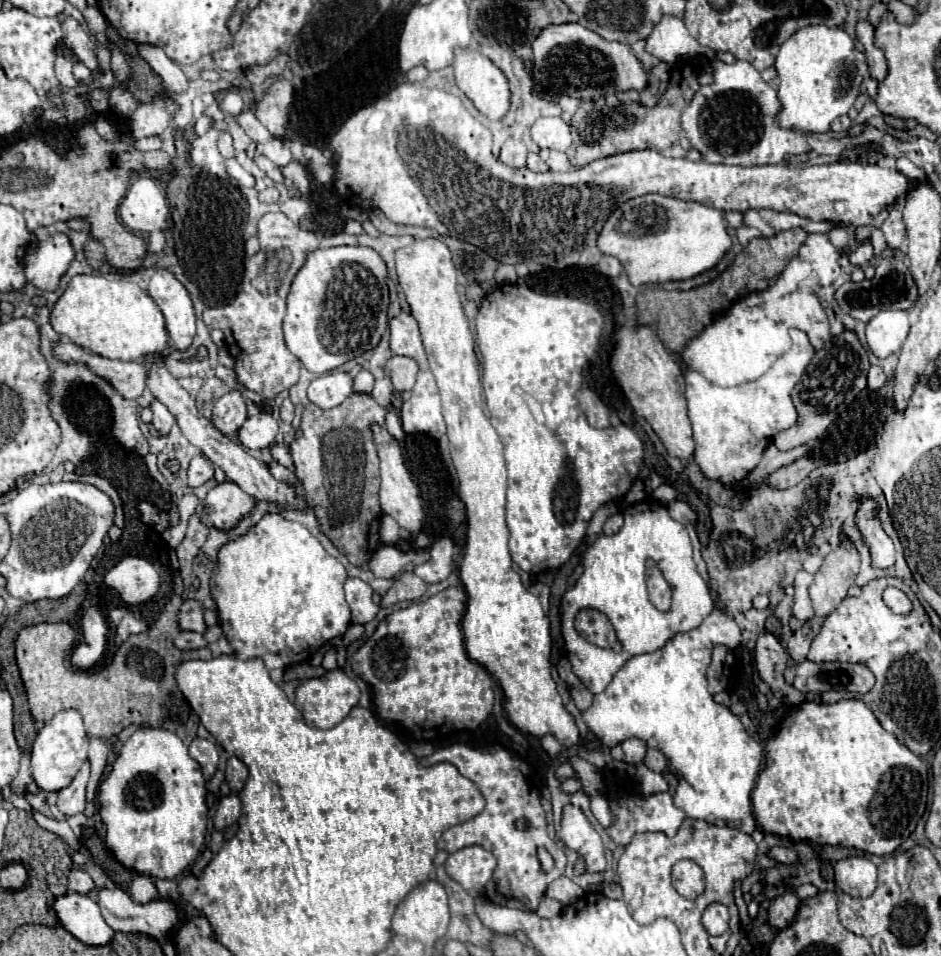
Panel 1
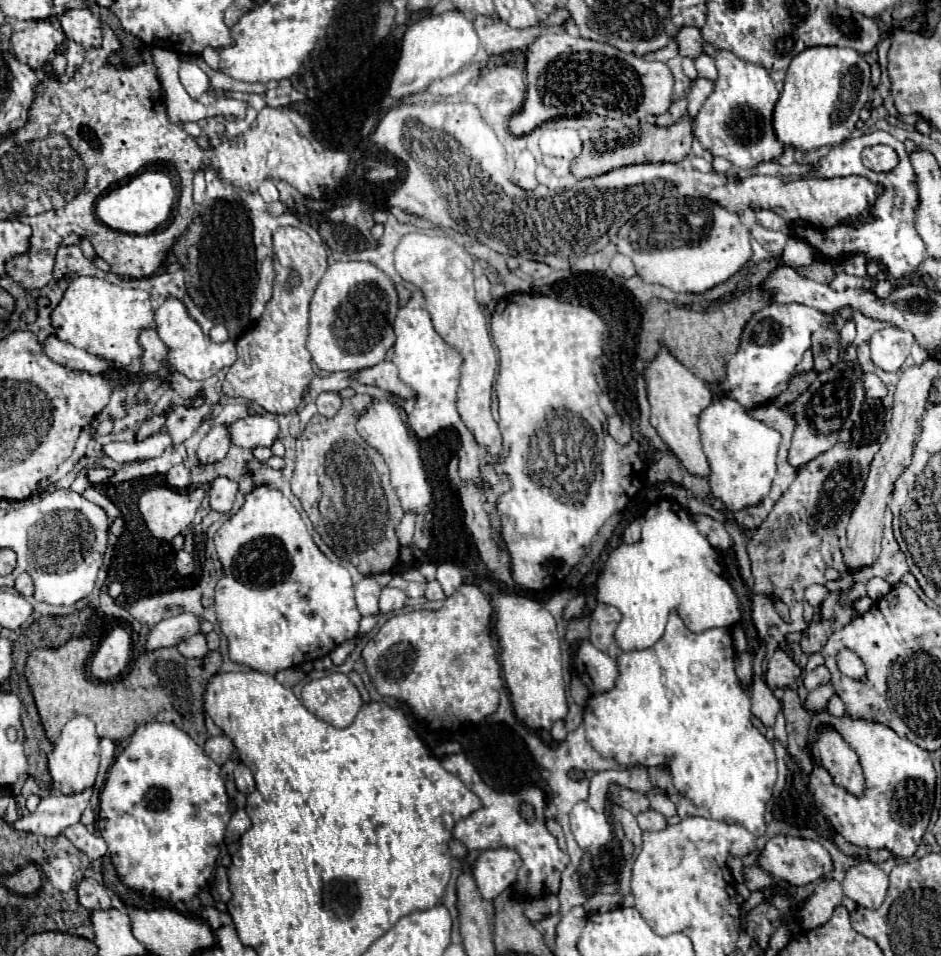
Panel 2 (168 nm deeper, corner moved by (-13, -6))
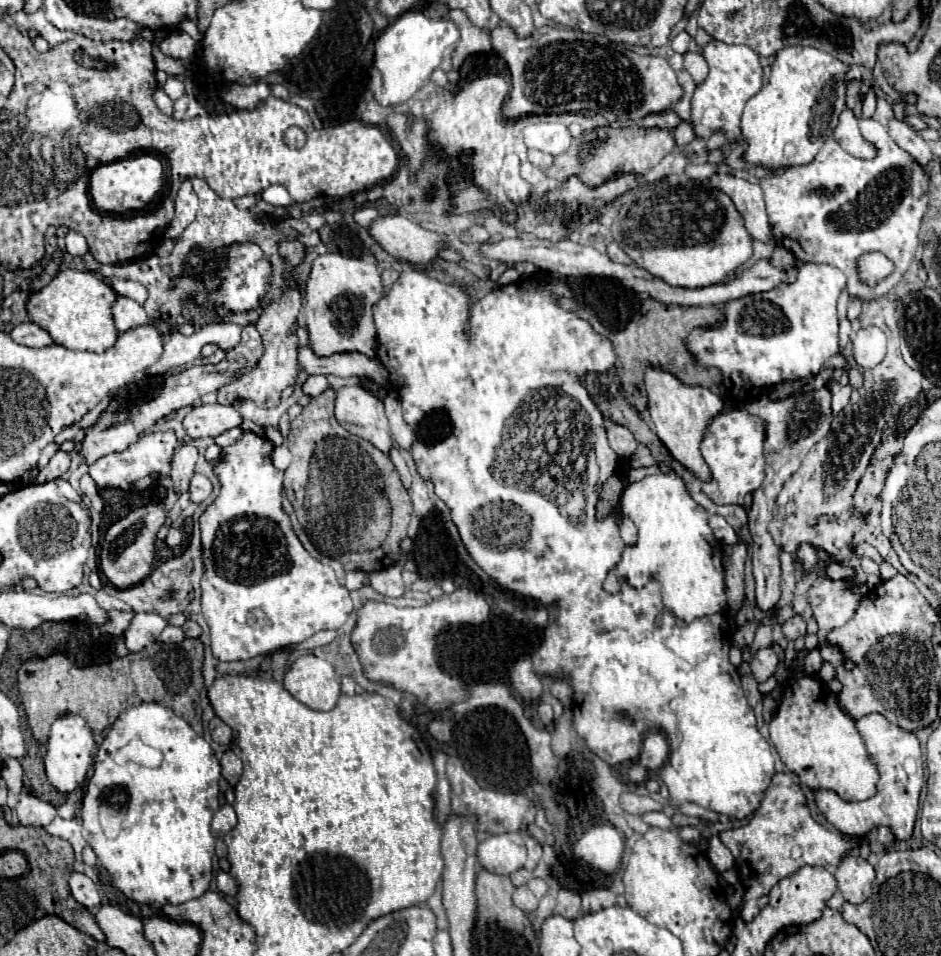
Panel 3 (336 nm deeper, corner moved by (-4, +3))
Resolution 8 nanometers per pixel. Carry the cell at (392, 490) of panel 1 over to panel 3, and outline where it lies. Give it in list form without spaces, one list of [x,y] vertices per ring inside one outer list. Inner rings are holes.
[[[362,386],[340,388],[336,396],[336,420],[356,436],[374,444],[380,452],[390,454],[392,436],[384,404]]]

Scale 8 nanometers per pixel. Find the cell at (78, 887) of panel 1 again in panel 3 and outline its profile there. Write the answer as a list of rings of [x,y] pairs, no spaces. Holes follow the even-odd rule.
[[[72,872],[68,884],[70,884],[70,892],[76,902],[86,906],[88,910],[96,910],[100,906],[100,892],[98,892],[96,884],[86,874]]]

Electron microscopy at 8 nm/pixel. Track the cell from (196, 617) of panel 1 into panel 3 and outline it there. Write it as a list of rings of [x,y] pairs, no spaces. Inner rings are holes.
[[[156,612],[136,614],[126,630],[126,648],[130,652],[140,652],[150,642],[158,640],[158,636],[166,626],[168,626],[168,620]]]

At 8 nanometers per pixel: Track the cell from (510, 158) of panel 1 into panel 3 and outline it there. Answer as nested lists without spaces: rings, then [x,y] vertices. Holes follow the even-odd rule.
[[[508,156],[504,160],[498,182],[502,184],[506,196],[512,202],[522,202],[524,198],[530,196],[530,184],[520,176],[520,158],[518,156]]]

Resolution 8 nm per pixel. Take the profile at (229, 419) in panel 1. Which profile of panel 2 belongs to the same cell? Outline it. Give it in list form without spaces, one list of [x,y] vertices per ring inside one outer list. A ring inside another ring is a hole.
[[[215,425],[201,441],[201,445],[197,449],[197,461],[201,465],[221,461],[227,455],[229,445],[231,445],[231,437],[227,433],[227,425]]]

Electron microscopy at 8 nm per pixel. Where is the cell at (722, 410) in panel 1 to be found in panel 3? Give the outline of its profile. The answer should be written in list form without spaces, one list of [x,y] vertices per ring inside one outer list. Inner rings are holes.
[[[746,408],[720,412],[708,424],[700,442],[700,452],[710,466],[712,478],[702,484],[702,492],[716,504],[744,504],[744,496],[760,488],[764,480],[764,426],[762,420],[752,416]]]

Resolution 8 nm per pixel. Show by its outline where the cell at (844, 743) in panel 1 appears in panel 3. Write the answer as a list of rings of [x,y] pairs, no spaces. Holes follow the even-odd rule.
[[[870,714],[856,720],[856,730],[862,736],[870,760],[876,764],[880,780],[878,790],[864,802],[846,802],[832,790],[818,790],[814,794],[822,816],[846,836],[864,836],[874,828],[888,826],[898,840],[908,840],[914,830],[918,814],[918,796],[924,786],[924,762],[920,742],[914,732],[902,732],[890,724],[882,714]]]

